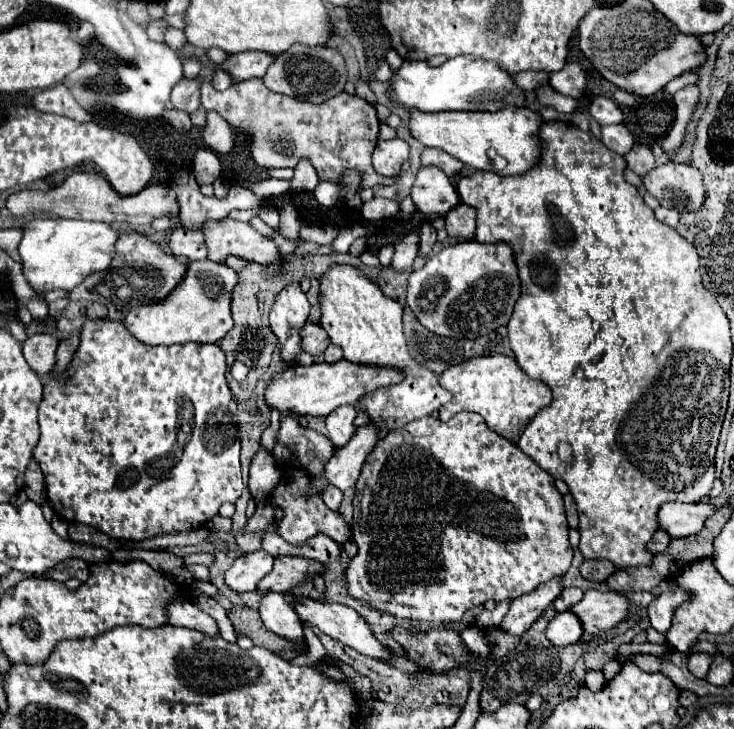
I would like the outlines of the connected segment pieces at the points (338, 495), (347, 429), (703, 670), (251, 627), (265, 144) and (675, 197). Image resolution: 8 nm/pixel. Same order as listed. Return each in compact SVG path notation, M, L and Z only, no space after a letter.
M326 488L326 492L322 494L324 504L328 504L330 510L338 510L340 502L342 502L342 492L338 488Z
M354 406L336 408L336 412L332 412L332 416L326 416L326 428L330 432L330 440L336 446L346 446L350 442L350 438L356 434L354 418L356 418Z
M690 654L688 656L688 668L696 678L706 678L712 658L708 654Z
M232 606L228 610L228 618L236 630L238 636L248 636L256 646L264 646L268 650L292 650L292 644L286 640L280 640L274 632L268 632L264 628L264 622L260 620L260 614L256 608L248 606Z
M186 46L182 50L186 56L194 54L204 62L202 68L202 106L206 110L214 110L224 116L236 130L244 132L250 140L250 152L258 166L262 168L296 168L302 158L308 158L316 168L320 182L340 184L346 170L358 170L362 180L360 188L376 188L390 186L395 179L378 176L372 168L370 156L374 150L374 140L378 140L380 120L376 116L376 108L366 100L352 94L338 94L332 100L314 106L308 102L292 100L290 96L276 94L264 86L260 78L244 80L240 84L232 84L224 92L216 92L210 84L212 70L216 70L214 62L210 62L204 50L194 46Z
M666 162L644 176L644 190L654 194L662 206L678 212L696 212L706 200L702 172L688 164Z

